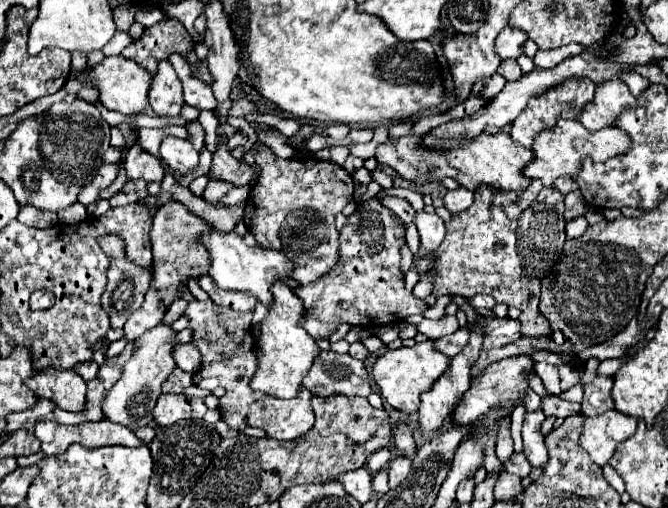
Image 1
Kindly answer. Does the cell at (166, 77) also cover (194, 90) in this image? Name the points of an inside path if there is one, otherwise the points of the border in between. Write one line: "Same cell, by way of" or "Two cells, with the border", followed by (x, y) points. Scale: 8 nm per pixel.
Two cells, with the border (170, 60), (170, 62), (173, 64), (173, 67), (175, 68), (175, 71), (177, 72), (177, 75), (181, 78), (186, 104)

